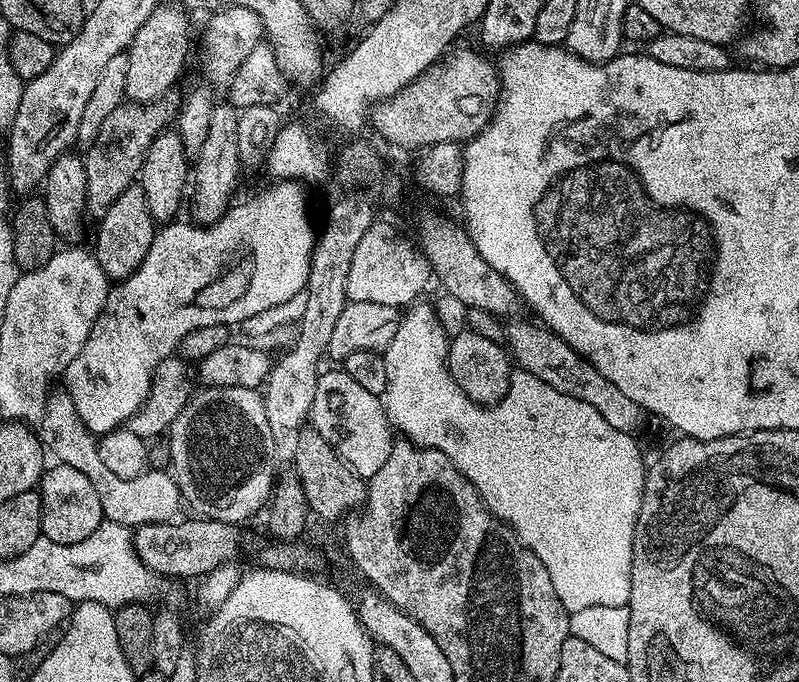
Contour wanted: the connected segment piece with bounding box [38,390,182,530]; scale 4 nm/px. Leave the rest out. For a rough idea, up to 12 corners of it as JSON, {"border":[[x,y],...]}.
{"border":[[53,391],[38,435],[94,486],[110,522],[172,522],[182,497],[171,471],[118,478],[67,391]]}

